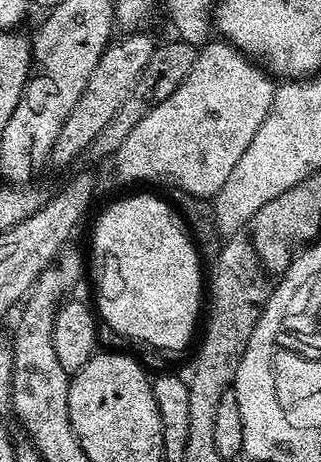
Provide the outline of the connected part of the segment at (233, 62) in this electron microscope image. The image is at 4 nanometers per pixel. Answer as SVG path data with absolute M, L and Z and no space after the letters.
M211 40L198 49L198 58L196 63L192 63L192 71L188 71L188 79L184 79L184 83L180 83L164 103L152 107L148 115L132 127L132 131L128 131L128 139L124 139L112 158L120 180L171 185L171 190L207 199L213 198L220 187L224 187L224 179L232 175L232 167L236 167L248 143L252 143L252 135L260 131L260 123L264 123L264 115L268 115L276 85L270 82L271 74L257 60L251 59L229 41L217 40Z

